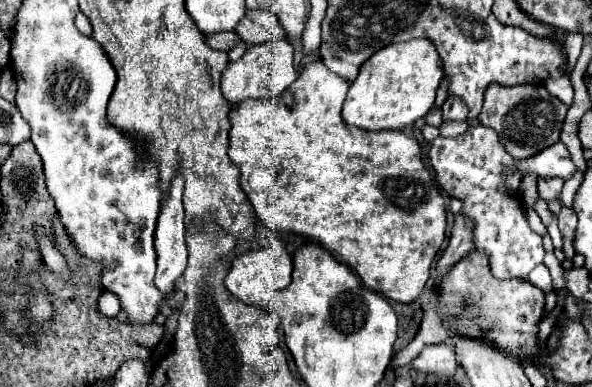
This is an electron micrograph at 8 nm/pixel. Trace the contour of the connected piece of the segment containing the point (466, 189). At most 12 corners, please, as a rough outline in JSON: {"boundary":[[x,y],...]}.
{"boundary":[[494,129],[438,135],[438,187],[462,201],[496,279],[526,279],[542,235],[520,203],[524,175],[570,179],[568,147],[514,159]]}

